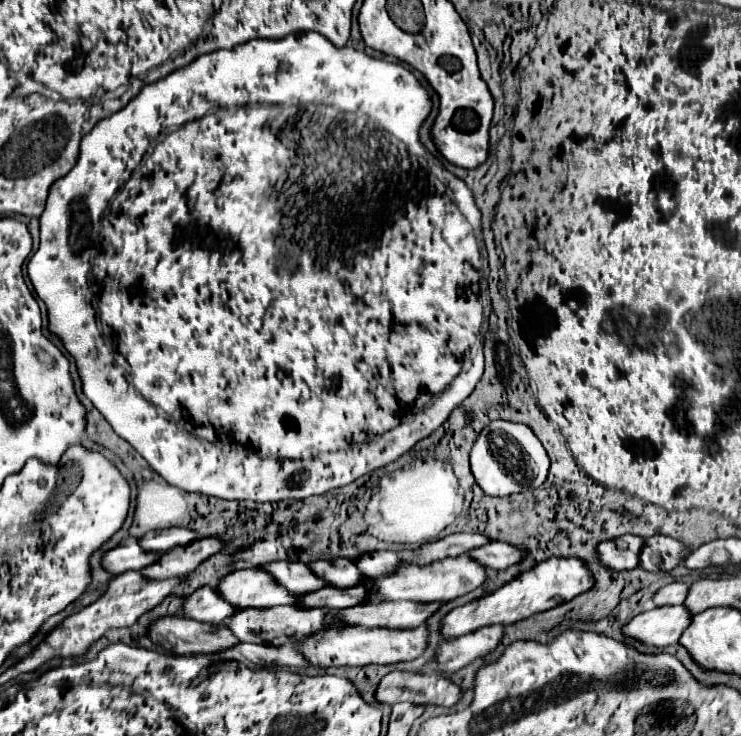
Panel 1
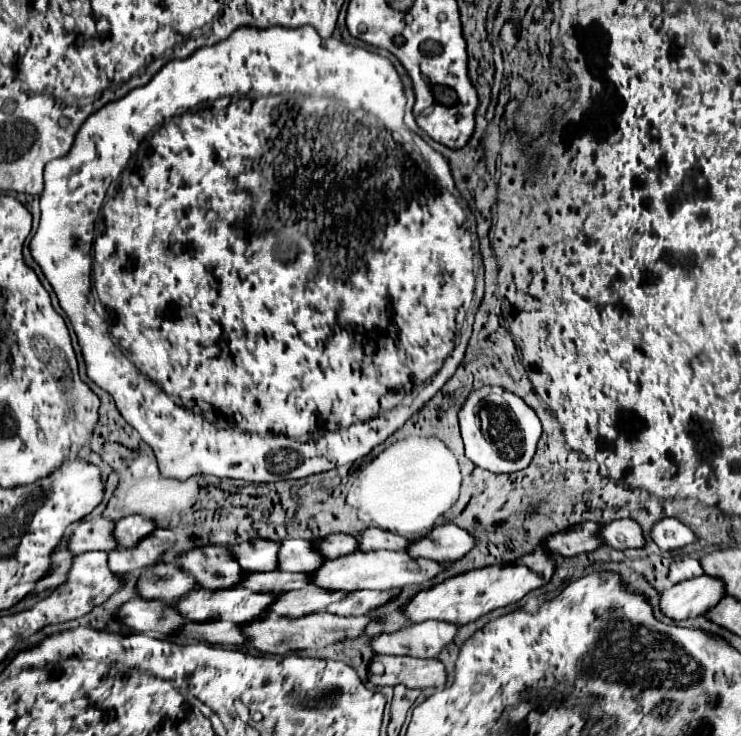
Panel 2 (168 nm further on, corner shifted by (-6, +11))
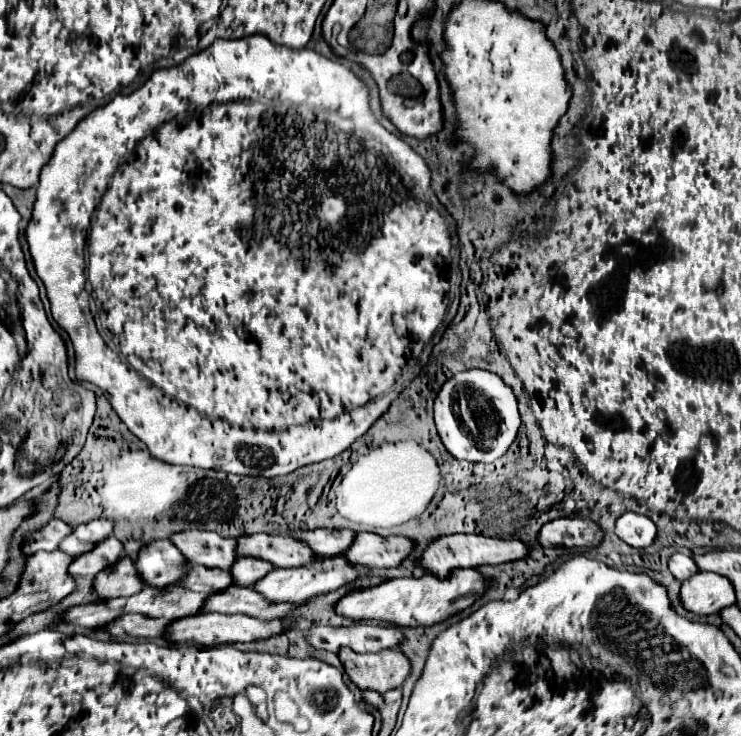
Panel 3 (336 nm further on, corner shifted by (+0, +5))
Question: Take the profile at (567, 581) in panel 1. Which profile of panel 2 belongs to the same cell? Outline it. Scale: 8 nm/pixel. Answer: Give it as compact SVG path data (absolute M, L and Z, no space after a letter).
M538 547L534 553L528 553L512 563L490 565L484 569L468 571L464 575L446 579L444 583L418 593L404 613L414 623L434 619L434 621L444 621L444 623L454 623L454 625L466 625L466 623L476 621L482 615L488 615L494 609L502 609L502 607L508 607L510 603L520 601L530 591L548 583L554 577L554 573L556 573L554 555L546 551L544 547Z

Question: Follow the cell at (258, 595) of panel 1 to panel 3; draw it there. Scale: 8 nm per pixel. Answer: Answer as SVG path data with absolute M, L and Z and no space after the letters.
M156 539L146 543L138 551L134 567L140 579L150 587L176 585L186 575L184 559L180 559L176 547L172 547L166 539Z

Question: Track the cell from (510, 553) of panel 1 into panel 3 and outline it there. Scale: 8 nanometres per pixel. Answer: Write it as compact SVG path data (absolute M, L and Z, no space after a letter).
M358 533L352 545L338 557L344 557L348 563L358 567L396 567L402 559L410 557L410 553L412 553L412 541L406 537L382 537L376 533Z

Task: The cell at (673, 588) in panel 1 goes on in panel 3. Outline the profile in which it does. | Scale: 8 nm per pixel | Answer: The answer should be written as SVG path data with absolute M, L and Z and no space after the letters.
M674 553L668 561L668 569L670 573L678 579L678 581L686 581L688 577L692 577L694 573L698 573L698 567L694 563L692 557L684 555L684 553Z

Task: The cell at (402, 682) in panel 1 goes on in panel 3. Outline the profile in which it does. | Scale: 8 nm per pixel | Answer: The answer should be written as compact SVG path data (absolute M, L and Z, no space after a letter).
M340 647L338 659L344 671L360 689L374 689L386 693L404 683L410 673L410 661L404 653L396 649L386 649L378 653L356 653L348 647Z

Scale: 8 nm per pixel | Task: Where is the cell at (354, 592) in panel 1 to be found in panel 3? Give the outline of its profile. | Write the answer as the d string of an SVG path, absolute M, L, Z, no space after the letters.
M190 567L188 575L184 575L182 587L190 591L200 591L210 595L212 591L222 591L224 587L232 585L232 577L228 571L222 569L208 569L208 567Z

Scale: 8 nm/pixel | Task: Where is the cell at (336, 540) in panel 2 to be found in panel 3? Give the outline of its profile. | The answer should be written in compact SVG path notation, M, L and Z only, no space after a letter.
M242 535L236 537L236 553L244 557L258 557L274 567L300 567L314 561L314 551L308 551L304 543L288 539L288 535Z

